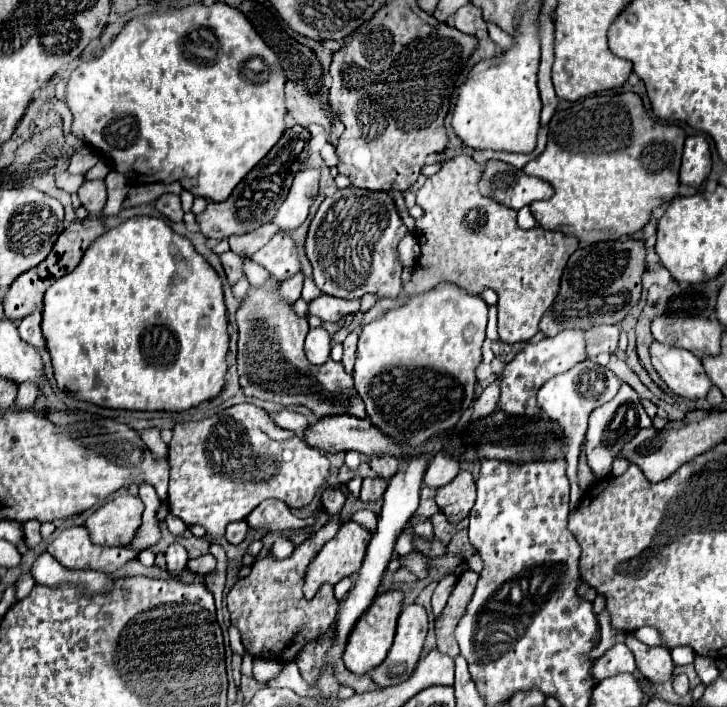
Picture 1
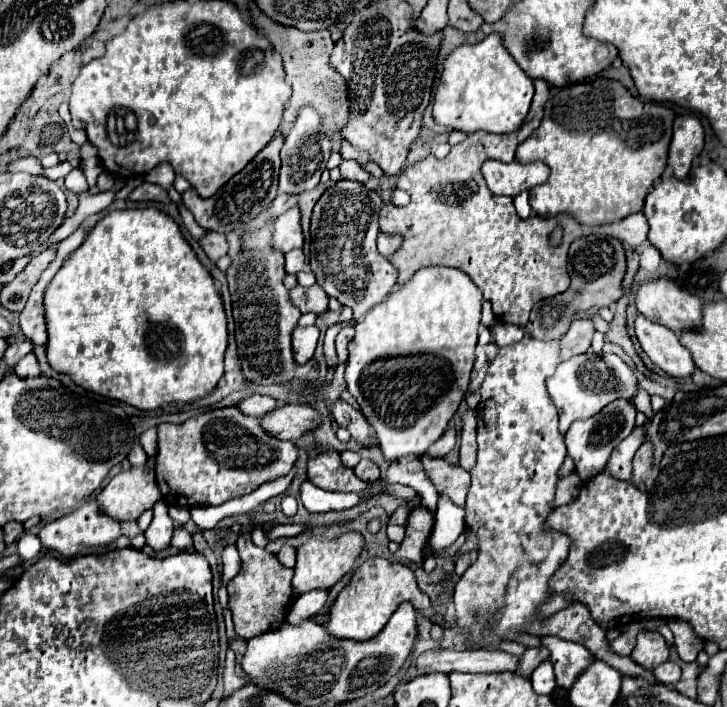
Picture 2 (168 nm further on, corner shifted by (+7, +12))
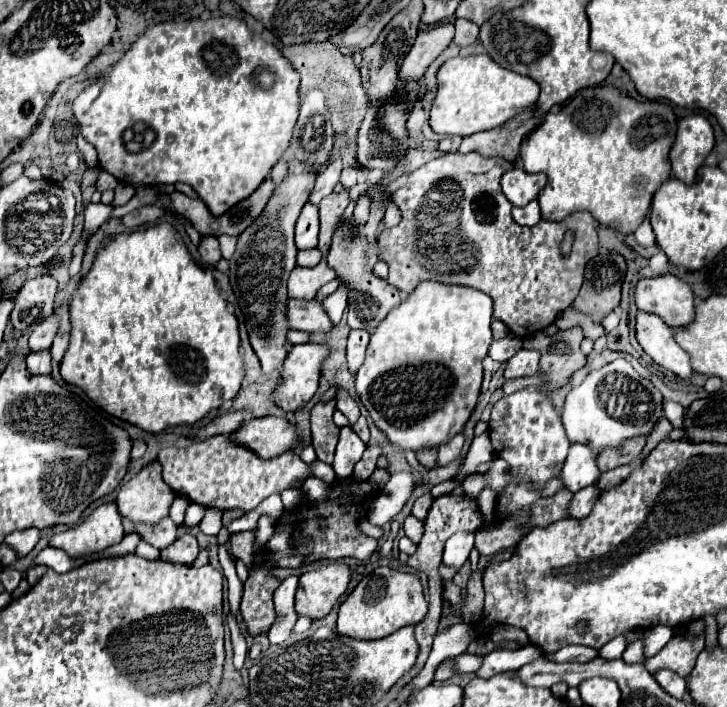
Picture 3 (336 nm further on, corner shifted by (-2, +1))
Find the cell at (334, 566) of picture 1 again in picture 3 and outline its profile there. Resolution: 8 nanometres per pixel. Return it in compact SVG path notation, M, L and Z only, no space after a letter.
M330 563L300 575L296 591L296 613L320 619L332 611L350 583L350 567L344 563Z

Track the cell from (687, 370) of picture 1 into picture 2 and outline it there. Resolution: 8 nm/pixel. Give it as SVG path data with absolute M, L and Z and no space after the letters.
M635 316L635 334L643 352L655 366L665 370L673 378L687 378L693 374L695 364L689 350L679 342L679 336L669 328L645 318Z

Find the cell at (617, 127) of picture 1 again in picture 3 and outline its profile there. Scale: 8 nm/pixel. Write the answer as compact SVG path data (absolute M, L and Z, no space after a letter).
M588 87L578 91L558 113L548 111L528 139L522 143L520 157L528 173L544 171L548 175L546 187L538 195L542 219L562 221L576 211L588 211L598 223L630 235L638 229L650 211L656 189L670 179L670 149L676 139L676 115L670 105L656 101L636 101L620 95L616 87Z

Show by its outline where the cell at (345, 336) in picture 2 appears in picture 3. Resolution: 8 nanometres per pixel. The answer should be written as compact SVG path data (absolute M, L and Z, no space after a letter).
M364 329L350 331L350 337L348 337L348 369L350 369L350 373L356 373L360 369L360 365L364 363L368 343L370 343L368 331L364 331Z

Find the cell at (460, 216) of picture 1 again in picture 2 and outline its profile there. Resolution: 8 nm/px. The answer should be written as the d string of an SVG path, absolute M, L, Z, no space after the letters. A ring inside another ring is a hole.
M535 80L535 96L527 114L527 120L521 124L519 130L511 134L491 134L491 132L473 132L467 134L463 142L451 148L451 152L445 158L427 156L411 166L405 168L405 172L397 178L397 188L409 192L409 204L407 206L383 206L379 212L379 230L387 236L399 234L403 238L399 250L391 254L387 260L397 270L397 282L405 284L419 268L423 266L451 266L463 270L481 290L485 300L493 304L493 314L507 324L515 324L525 328L529 320L531 308L545 298L557 296L569 288L569 274L567 274L567 250L569 244L583 236L581 224L571 218L569 214L559 214L557 218L541 218L537 214L529 218L519 218L513 206L511 198L501 198L491 194L491 190L485 184L485 178L481 176L481 164L489 158L495 158L499 162L511 162L515 160L517 146L531 136L531 132L541 124L543 118L543 106L549 98L549 86L543 80ZM557 224L563 224L563 242L561 246L549 246L549 234L555 230Z

